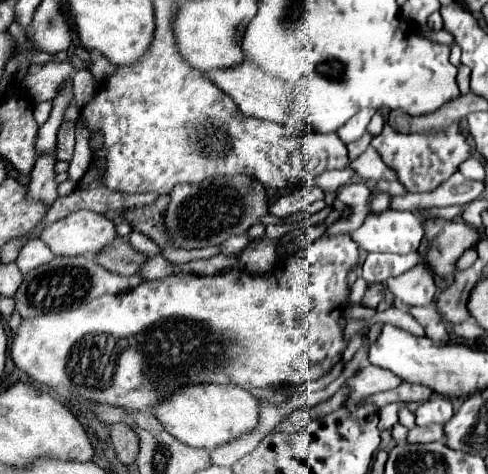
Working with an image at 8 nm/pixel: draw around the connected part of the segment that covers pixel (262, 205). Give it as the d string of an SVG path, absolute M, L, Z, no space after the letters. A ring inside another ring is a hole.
M214 175L202 183L180 183L170 193L164 227L174 247L198 249L220 245L228 235L246 233L268 211L266 189L256 179L244 175ZM226 217L234 217L232 221Z

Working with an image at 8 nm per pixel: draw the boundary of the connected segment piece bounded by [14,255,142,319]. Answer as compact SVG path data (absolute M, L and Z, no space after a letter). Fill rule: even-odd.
M78 255L78 257L54 257L50 263L30 271L24 275L22 285L18 287L14 295L14 309L22 319L32 319L42 313L52 313L52 311L64 311L64 309L74 309L80 307L86 301L92 301L96 297L102 297L106 293L124 293L134 289L136 285L142 283L142 277L132 275L132 277L122 277L108 273L104 267L94 265L92 257ZM88 285L92 285L92 295L88 291Z

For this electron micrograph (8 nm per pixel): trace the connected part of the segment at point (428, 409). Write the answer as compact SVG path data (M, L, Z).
M434 397L434 399L418 405L414 415L416 415L418 427L426 427L430 423L442 423L444 425L452 417L452 403L446 397Z

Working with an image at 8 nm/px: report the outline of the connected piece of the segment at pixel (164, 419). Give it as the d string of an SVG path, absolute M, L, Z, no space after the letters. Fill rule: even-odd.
M186 385L174 391L164 403L154 407L154 415L164 425L164 429L174 435L178 441L214 451L220 445L226 445L258 425L260 401L244 391L238 385Z

